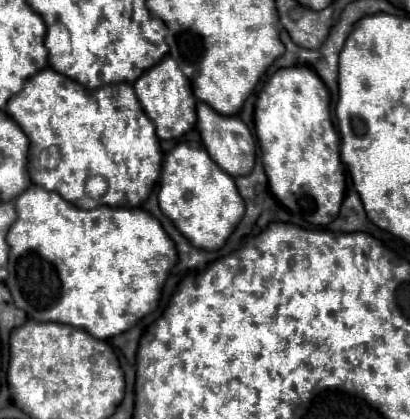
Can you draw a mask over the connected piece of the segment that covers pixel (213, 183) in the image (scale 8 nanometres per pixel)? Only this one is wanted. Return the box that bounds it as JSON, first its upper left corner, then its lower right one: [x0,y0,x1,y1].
[159,142,245,250]

